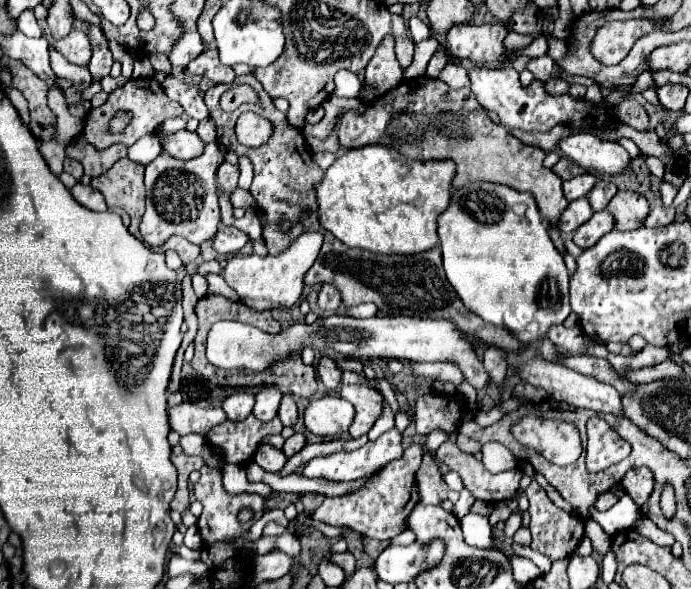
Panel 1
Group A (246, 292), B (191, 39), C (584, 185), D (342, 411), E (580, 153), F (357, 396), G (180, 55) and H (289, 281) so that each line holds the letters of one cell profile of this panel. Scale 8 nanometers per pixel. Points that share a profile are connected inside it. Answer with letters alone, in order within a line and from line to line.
A H
B G
C
D
E
F

